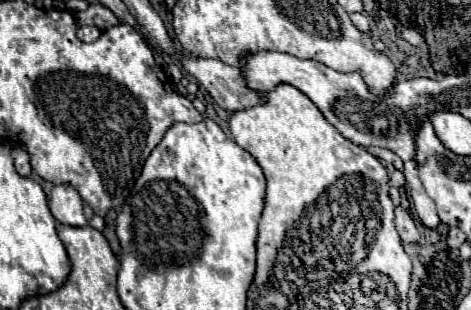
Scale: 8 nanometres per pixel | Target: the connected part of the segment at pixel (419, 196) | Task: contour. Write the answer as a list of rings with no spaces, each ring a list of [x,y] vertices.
[[[414,160],[404,164],[404,176],[406,176],[406,186],[408,186],[408,196],[412,200],[412,206],[418,214],[418,218],[422,220],[424,226],[428,228],[436,228],[440,224],[438,212],[436,212],[436,204],[434,200],[426,194],[420,178],[418,178],[418,164]]]

